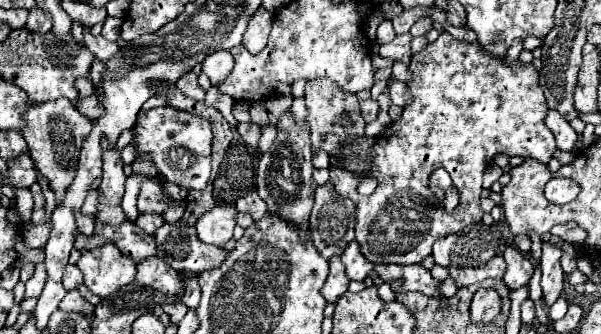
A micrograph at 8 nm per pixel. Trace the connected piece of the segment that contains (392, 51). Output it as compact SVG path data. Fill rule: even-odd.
M401 34L401 36L395 36L393 42L381 44L379 56L391 58L395 62L409 64L409 60L411 60L411 34Z

